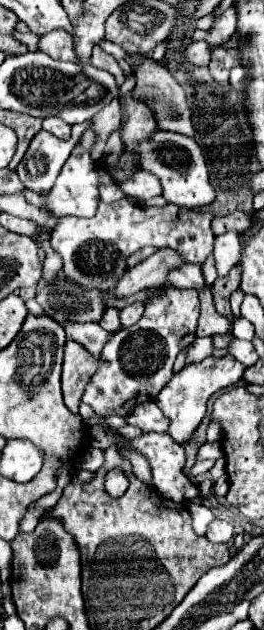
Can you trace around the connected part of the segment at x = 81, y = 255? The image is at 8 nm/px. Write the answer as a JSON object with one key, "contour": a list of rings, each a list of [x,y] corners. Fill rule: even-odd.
{"contour":[[[128,199],[114,203],[100,201],[92,219],[60,219],[50,241],[62,255],[62,273],[70,281],[80,281],[80,285],[108,285],[108,281],[114,281],[124,273],[126,259],[146,245],[156,249],[170,247],[182,255],[184,263],[204,263],[214,245],[214,233],[210,227],[212,219],[214,215],[210,211],[194,211],[172,203],[166,203],[164,207],[134,207]]]}

